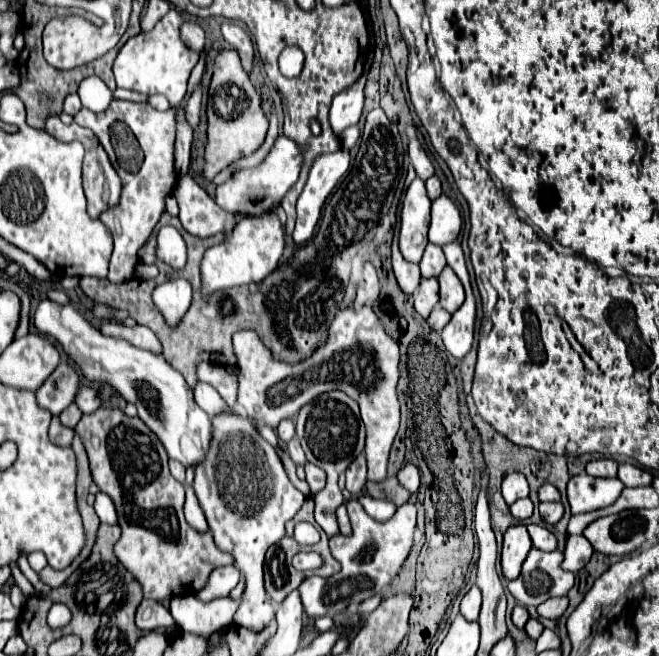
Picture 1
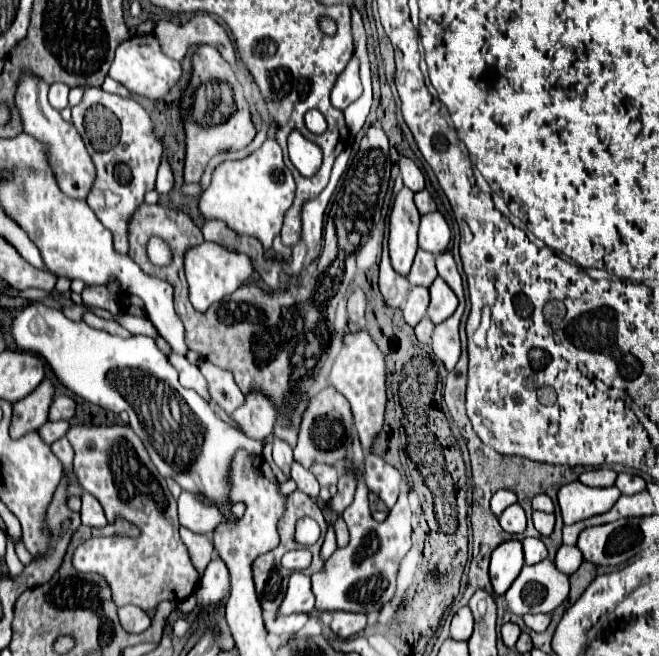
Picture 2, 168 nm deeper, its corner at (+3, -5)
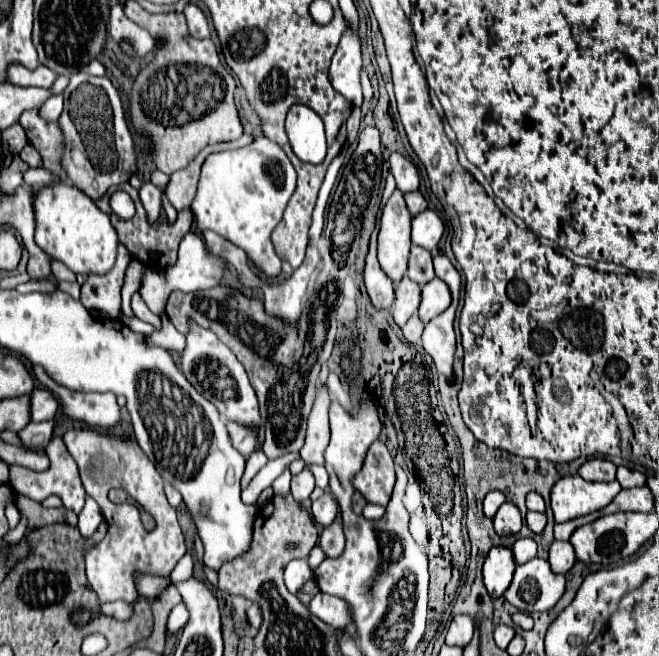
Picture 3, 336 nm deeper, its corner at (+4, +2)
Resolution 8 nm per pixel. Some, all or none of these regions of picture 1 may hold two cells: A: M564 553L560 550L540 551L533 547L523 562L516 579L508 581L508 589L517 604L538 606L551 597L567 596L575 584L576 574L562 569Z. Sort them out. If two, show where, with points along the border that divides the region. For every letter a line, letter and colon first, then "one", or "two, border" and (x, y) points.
A: one

